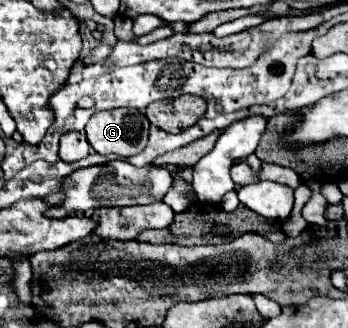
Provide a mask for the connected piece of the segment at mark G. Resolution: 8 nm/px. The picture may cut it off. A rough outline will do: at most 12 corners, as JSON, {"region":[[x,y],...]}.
{"region":[[138,109],[94,113],[84,131],[96,153],[126,159],[146,147]]}

